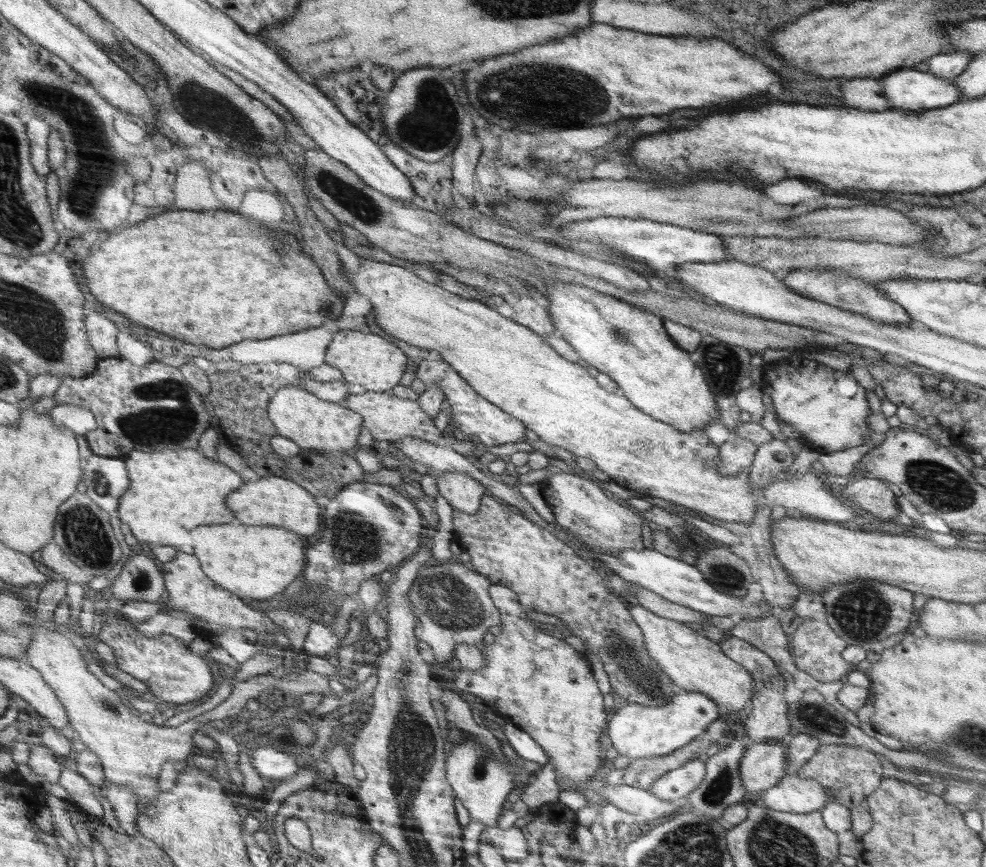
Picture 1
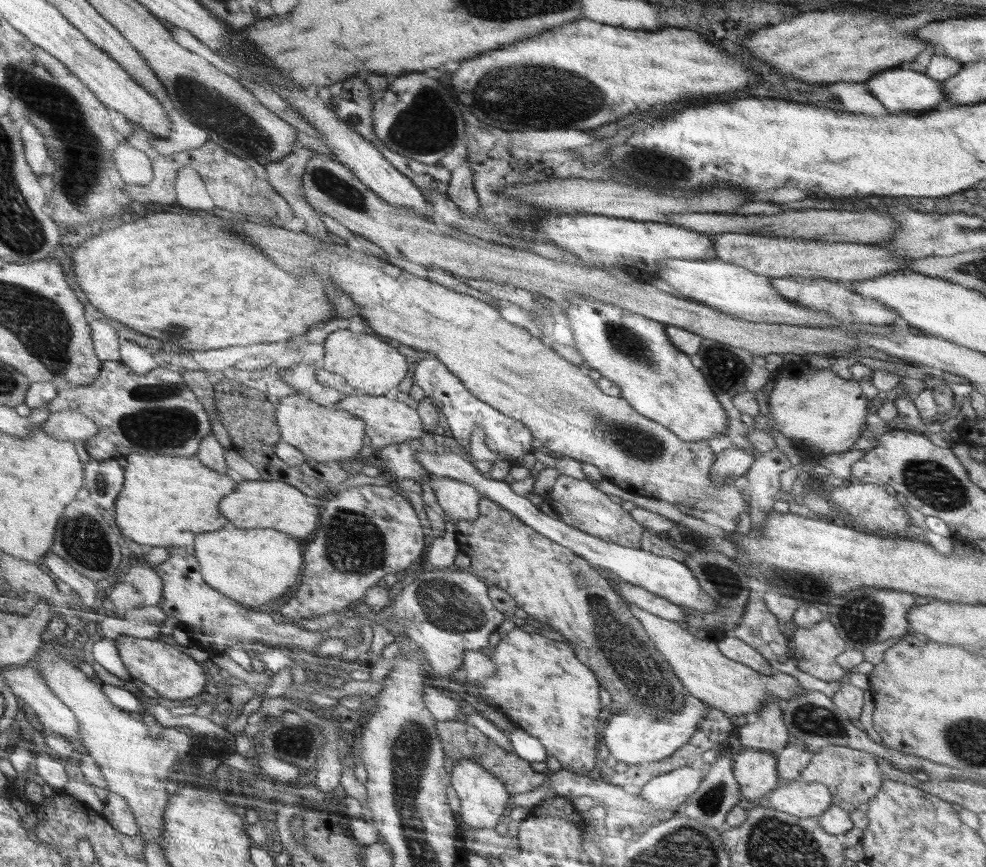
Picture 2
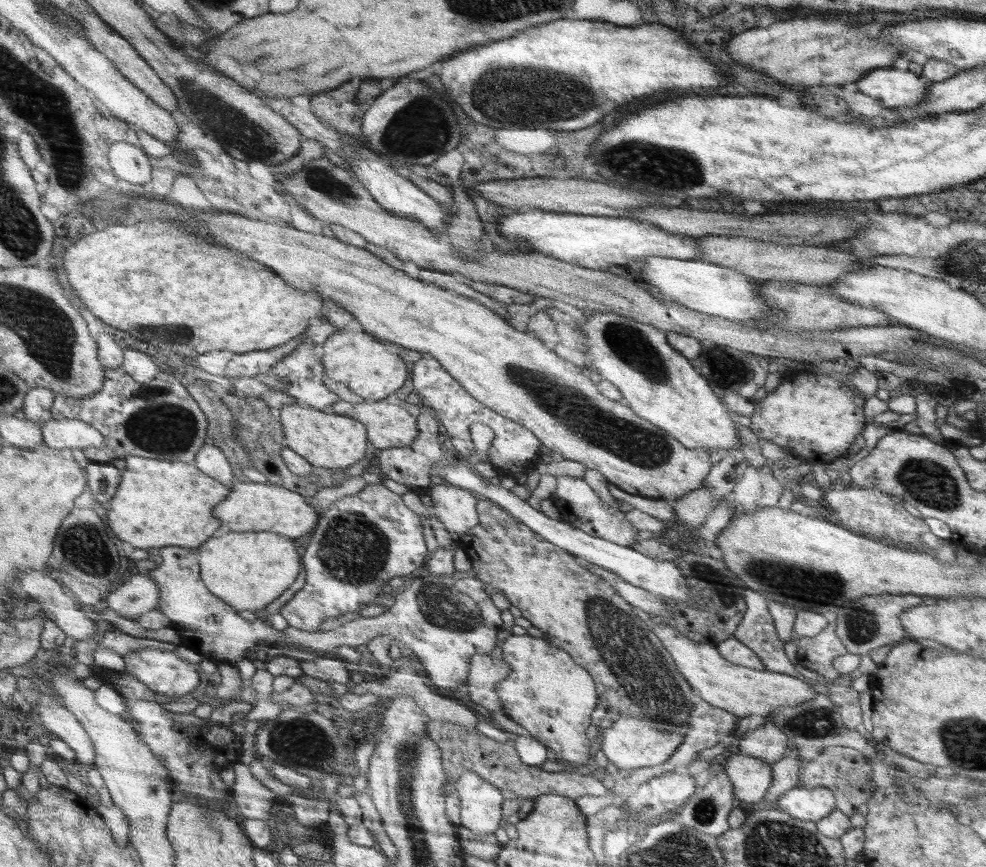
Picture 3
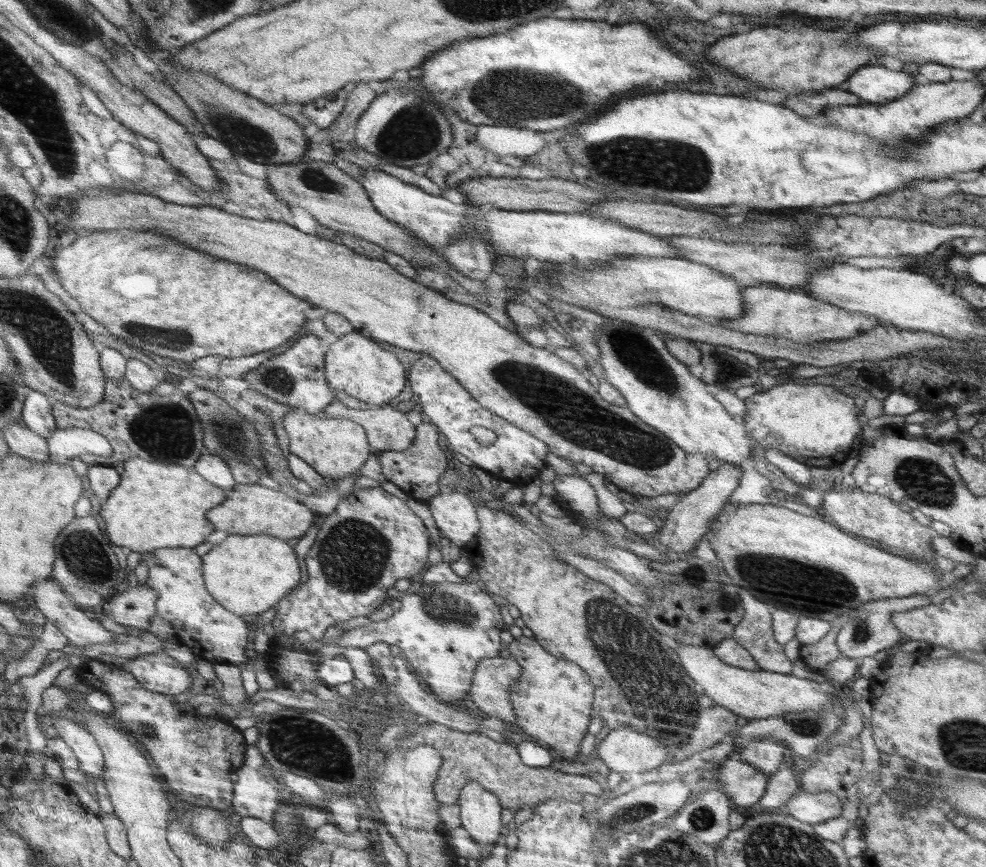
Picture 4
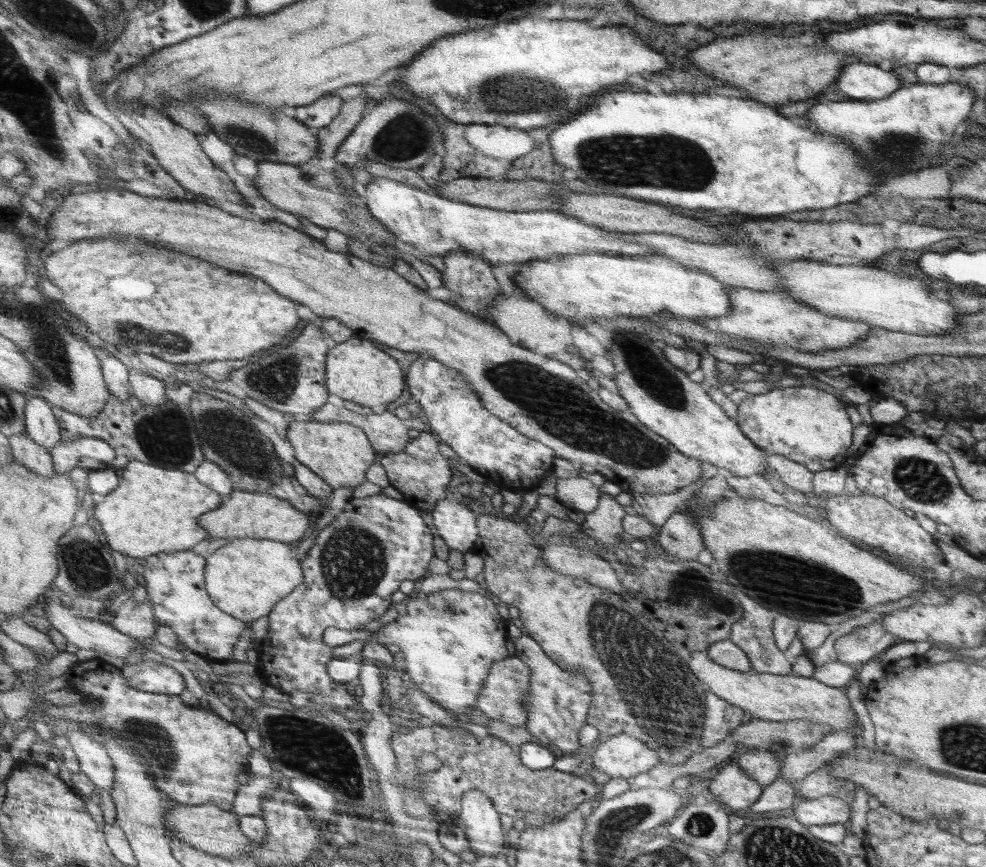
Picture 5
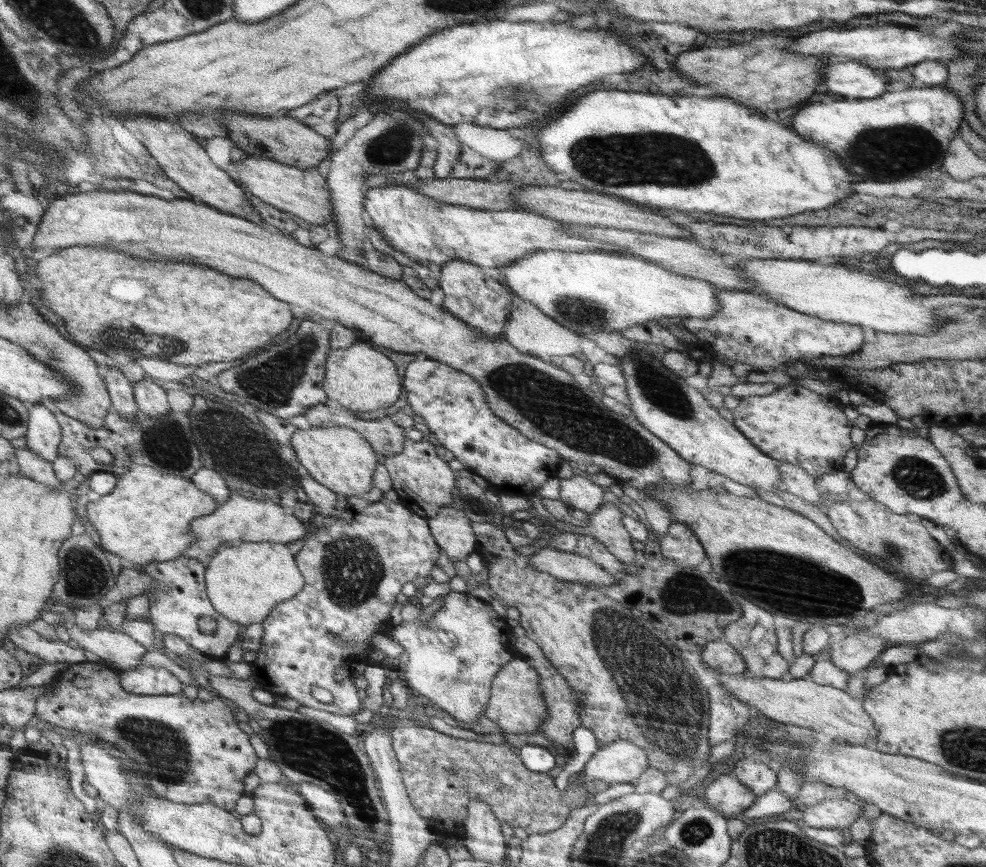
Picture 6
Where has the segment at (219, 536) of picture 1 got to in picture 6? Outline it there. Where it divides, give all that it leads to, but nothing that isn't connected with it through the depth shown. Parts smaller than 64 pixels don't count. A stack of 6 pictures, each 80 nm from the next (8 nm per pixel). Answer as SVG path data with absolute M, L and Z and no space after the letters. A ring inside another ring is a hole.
M268 542L242 543L240 546L223 547L217 551L215 556L205 570L205 589L216 612L241 624L245 628L250 624L262 622L273 609L282 601L297 596L305 586L305 578L302 578L299 568L296 568L296 558L288 552L286 544Z

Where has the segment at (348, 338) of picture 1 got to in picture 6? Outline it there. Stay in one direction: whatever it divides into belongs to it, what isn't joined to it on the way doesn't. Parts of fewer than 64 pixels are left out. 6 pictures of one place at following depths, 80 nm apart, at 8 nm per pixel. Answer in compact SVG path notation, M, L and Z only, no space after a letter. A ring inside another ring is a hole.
M361 339L350 348L337 348L329 353L325 390L330 400L338 402L346 410L362 415L364 412L394 405L402 394L402 384L394 362L384 352Z

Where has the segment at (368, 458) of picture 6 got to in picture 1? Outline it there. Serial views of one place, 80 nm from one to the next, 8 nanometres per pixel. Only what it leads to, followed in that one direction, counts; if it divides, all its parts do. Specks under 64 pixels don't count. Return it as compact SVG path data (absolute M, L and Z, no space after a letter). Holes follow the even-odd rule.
M290 386L276 391L276 395L268 400L267 409L277 434L289 438L303 450L330 454L336 451L348 453L356 448L362 428L362 415L341 404L328 404L302 386Z

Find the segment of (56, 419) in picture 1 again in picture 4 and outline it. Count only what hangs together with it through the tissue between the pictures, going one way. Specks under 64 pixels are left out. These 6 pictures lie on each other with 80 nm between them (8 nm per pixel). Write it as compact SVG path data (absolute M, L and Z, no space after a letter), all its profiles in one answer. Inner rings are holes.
M77 426L57 428L47 438L47 443L49 458L58 464L86 453L110 456L113 451L110 443L101 434Z

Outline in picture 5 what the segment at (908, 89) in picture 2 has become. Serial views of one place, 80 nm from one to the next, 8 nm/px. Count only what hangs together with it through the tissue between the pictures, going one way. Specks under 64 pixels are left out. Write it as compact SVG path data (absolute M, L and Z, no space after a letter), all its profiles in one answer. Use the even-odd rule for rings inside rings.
M851 63L842 68L836 81L836 89L850 98L873 101L886 98L902 87L899 76L892 71L884 71L873 63Z

